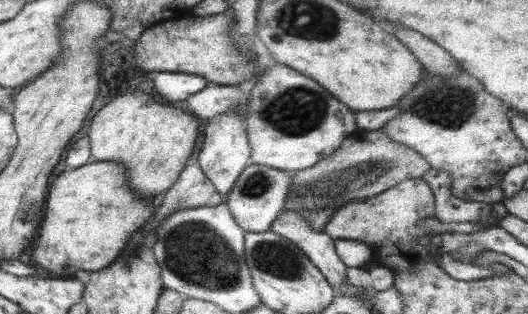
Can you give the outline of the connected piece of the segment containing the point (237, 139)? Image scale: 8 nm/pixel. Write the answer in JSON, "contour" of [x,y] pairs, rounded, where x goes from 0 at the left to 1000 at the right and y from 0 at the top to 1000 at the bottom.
{"contour":[[[428,354],[398,385],[384,385],[379,420],[384,427],[384,455],[373,494],[377,538],[426,640],[458,538],[472,522],[473,462],[466,439],[464,392],[443,354]]]}

